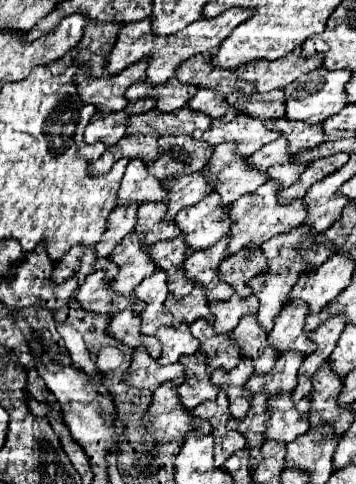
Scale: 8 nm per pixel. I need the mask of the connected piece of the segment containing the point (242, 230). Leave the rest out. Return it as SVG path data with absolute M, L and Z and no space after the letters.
M269 180L267 184L259 186L255 192L241 196L239 200L235 200L235 204L229 206L229 216L231 216L231 240L227 246L229 256L239 252L241 248L255 244L261 246L265 240L269 240L271 236L279 234L279 232L289 232L289 228L303 224L303 220L307 218L307 208L303 208L301 200L291 200L287 204L279 204L279 190L281 184L277 180Z

